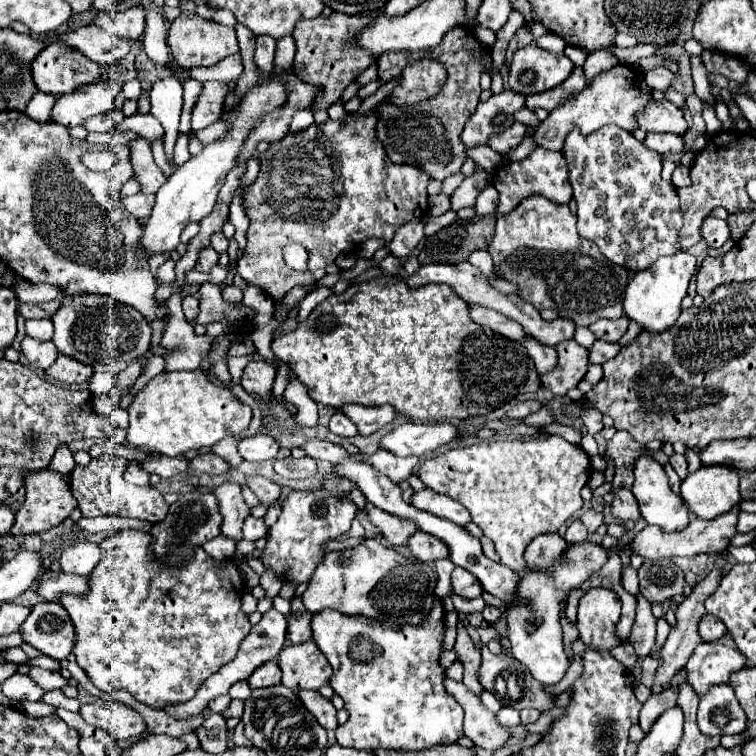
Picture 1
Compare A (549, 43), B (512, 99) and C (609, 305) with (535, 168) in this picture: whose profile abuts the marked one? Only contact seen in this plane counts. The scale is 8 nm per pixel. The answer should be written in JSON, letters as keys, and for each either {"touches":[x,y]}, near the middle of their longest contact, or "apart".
{"A":"apart","B":"apart","C":{"touches":[530,195]}}

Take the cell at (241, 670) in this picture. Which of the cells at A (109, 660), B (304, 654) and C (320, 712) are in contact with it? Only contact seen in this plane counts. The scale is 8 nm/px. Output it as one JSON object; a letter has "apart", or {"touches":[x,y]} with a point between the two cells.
{"A":{"touches":[213,674]},"B":{"touches":[281,650]},"C":"apart"}

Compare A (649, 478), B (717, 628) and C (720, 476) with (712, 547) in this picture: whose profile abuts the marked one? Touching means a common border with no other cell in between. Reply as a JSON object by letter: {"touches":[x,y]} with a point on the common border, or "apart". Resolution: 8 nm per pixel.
{"A":{"touches":[670,531]},"B":"apart","C":{"touches":[714,517]}}

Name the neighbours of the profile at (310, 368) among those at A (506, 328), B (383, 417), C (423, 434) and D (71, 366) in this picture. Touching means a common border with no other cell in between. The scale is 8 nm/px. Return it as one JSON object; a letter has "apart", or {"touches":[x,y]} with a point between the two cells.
{"A":{"touches":[491,328]},"B":{"touches":[369,406]},"C":{"touches":[430,422]},"D":"apart"}

